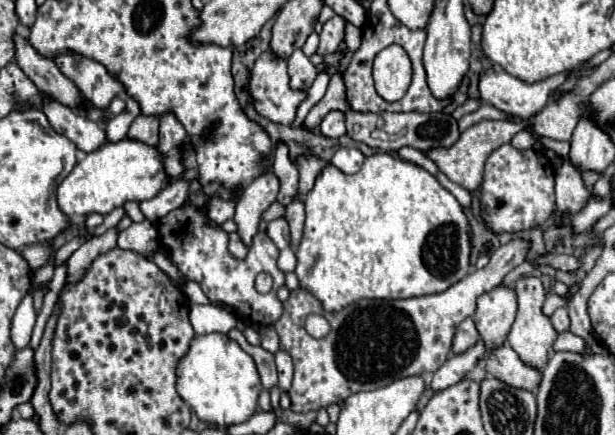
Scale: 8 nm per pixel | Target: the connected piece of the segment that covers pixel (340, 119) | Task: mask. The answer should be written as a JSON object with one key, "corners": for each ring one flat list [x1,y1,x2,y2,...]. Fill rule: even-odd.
{"corners":[[331,110,323,122,321,122,321,132,323,136,329,136,329,138,339,138,345,134,345,114,341,110]]}

